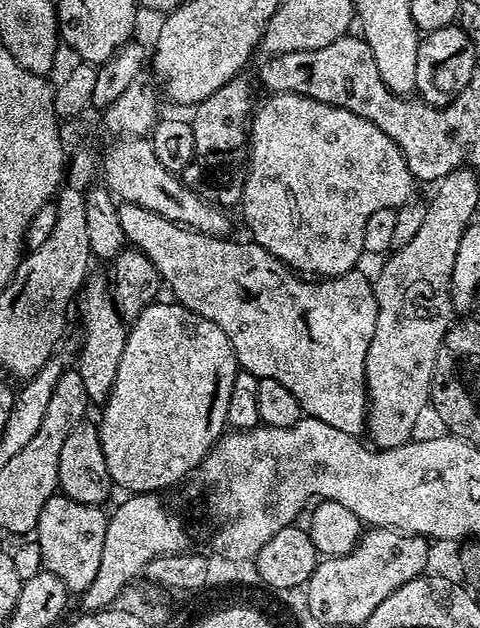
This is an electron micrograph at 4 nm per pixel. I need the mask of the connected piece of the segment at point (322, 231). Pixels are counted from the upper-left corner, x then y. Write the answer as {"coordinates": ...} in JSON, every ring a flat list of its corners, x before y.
{"coordinates":[[275,93,267,96,267,101,262,106,257,106,252,120,248,125,250,133,250,170,246,173,246,182,240,185,240,206,242,205,242,217,246,220,246,225,250,228,253,244,264,247,276,258,287,270,299,275,313,275,318,279,328,277,339,277,351,272,354,265,361,257,364,257,364,227,376,211,385,209,399,210,404,205,409,205,415,200,414,185,416,179,408,171,408,163,396,143,376,127,368,119,348,111,344,107,336,107,328,103,320,103,316,99,306,96,304,93]]}

